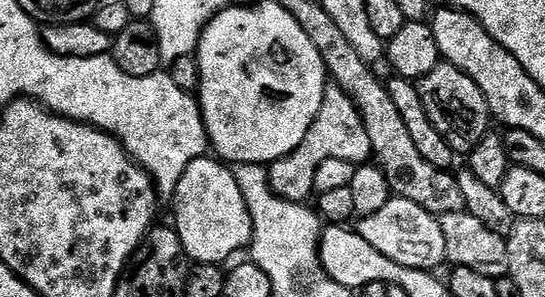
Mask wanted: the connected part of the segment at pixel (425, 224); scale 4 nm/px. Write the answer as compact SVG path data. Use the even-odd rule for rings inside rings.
M393 196L387 201L385 208L360 217L358 222L357 233L360 236L369 240L369 244L373 244L373 248L377 248L381 256L405 268L435 272L439 265L447 262L445 232L441 232L439 218L421 208L421 204L413 204L413 200Z

